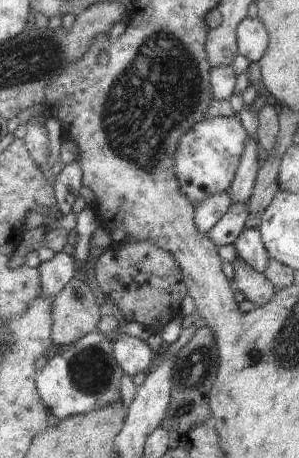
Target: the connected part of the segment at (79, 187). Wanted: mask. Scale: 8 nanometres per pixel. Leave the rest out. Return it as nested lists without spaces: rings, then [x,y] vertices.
[[[81,160],[67,164],[64,170],[56,179],[56,193],[58,197],[59,209],[63,211],[64,215],[71,215],[75,201],[83,191],[84,183],[84,169]]]

